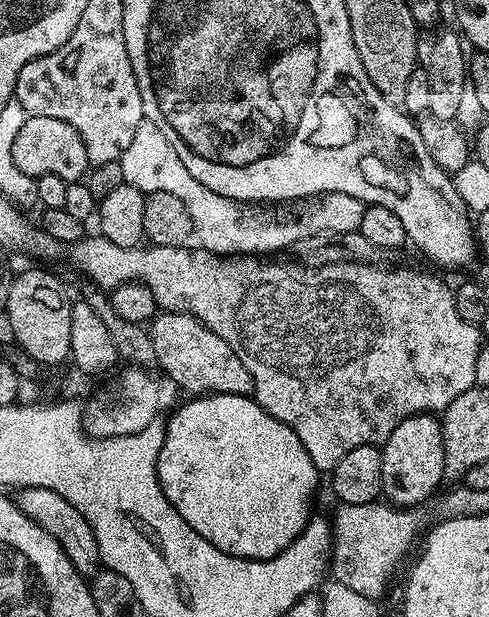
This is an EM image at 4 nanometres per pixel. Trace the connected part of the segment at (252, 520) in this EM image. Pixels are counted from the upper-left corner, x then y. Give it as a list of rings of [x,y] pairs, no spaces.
[[[219,392],[201,394],[196,398],[186,400],[189,401],[173,417],[168,417],[165,426],[165,441],[159,450],[157,477],[161,483],[163,494],[169,499],[171,506],[175,506],[175,510],[179,510],[179,514],[185,519],[187,526],[191,526],[191,530],[195,530],[203,538],[207,538],[207,542],[211,542],[211,546],[223,550],[228,556],[238,556],[244,560],[270,560],[271,557],[278,556],[283,550],[287,550],[287,546],[291,546],[291,542],[295,542],[295,538],[301,536],[302,527],[309,523],[311,513],[314,511],[314,509],[312,510],[313,491],[317,488],[319,470],[311,462],[307,450],[303,450],[303,442],[299,442],[295,430],[291,430],[286,424],[279,422],[271,414],[267,414],[267,410],[260,408],[256,399]]]

